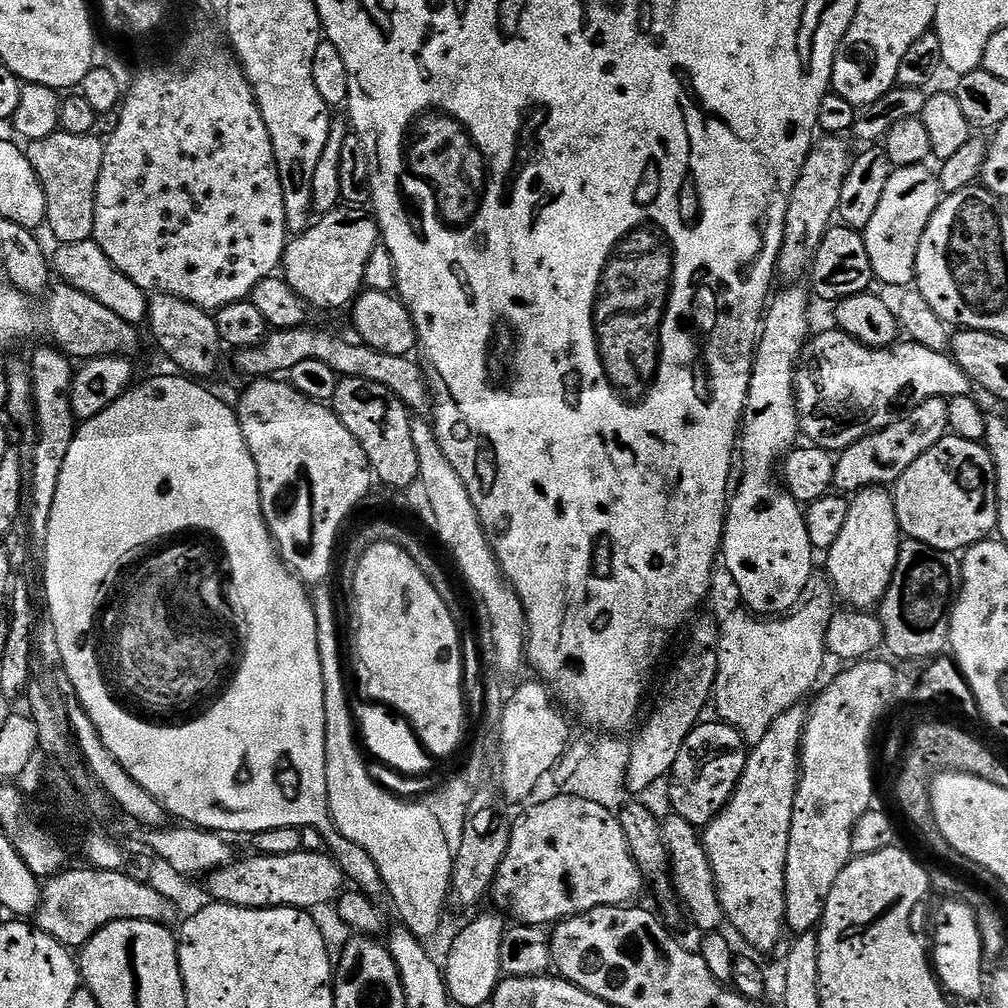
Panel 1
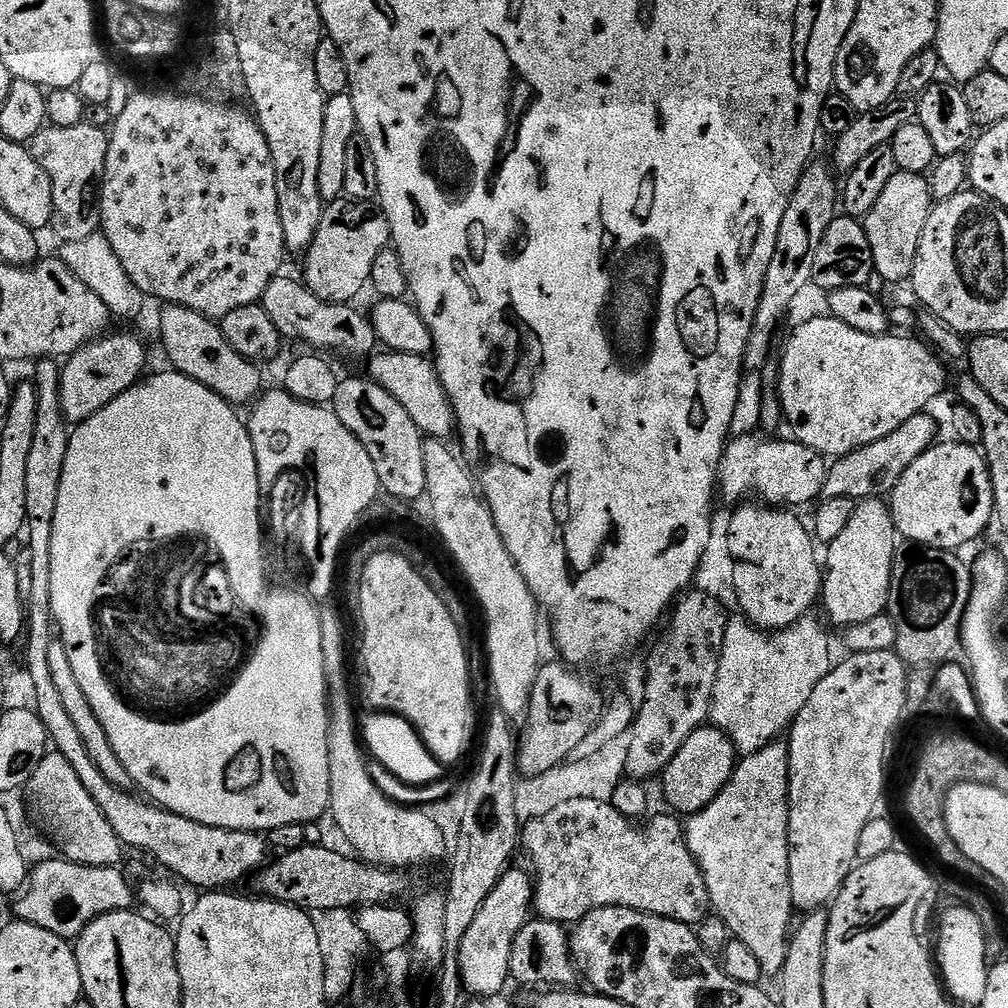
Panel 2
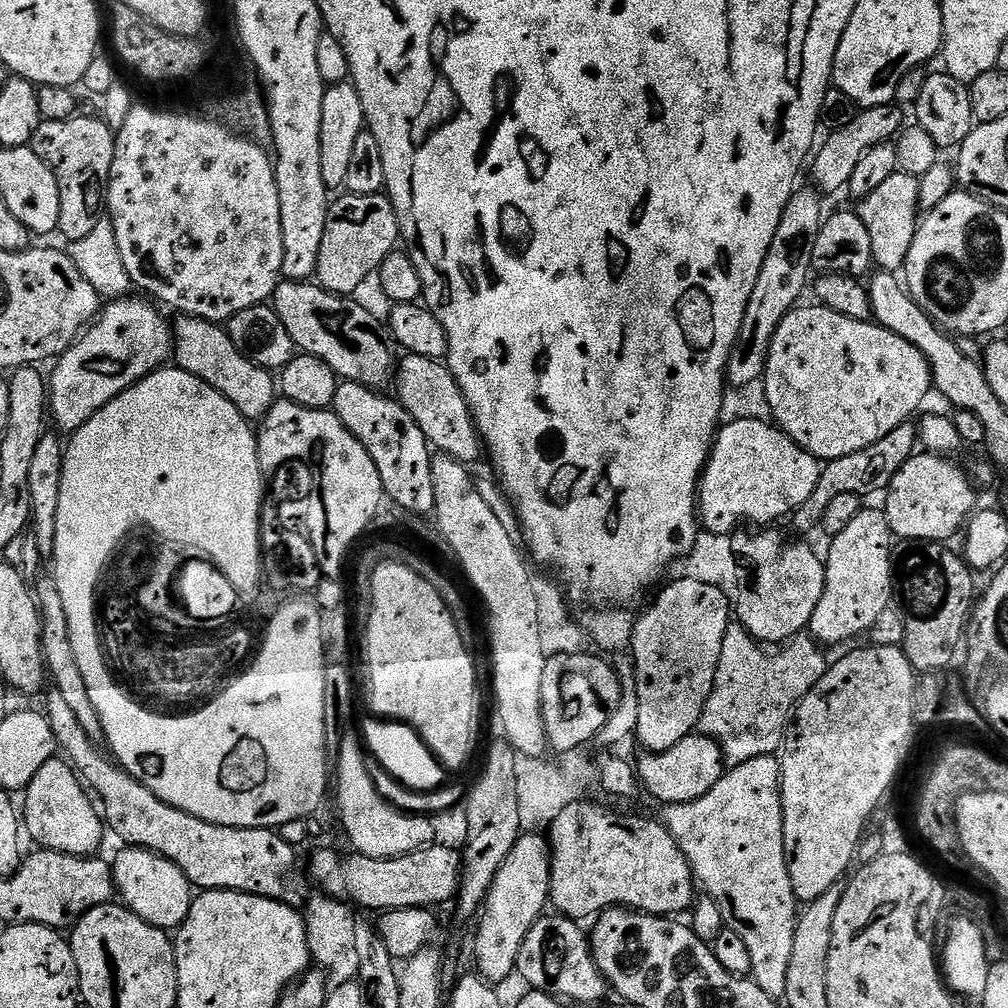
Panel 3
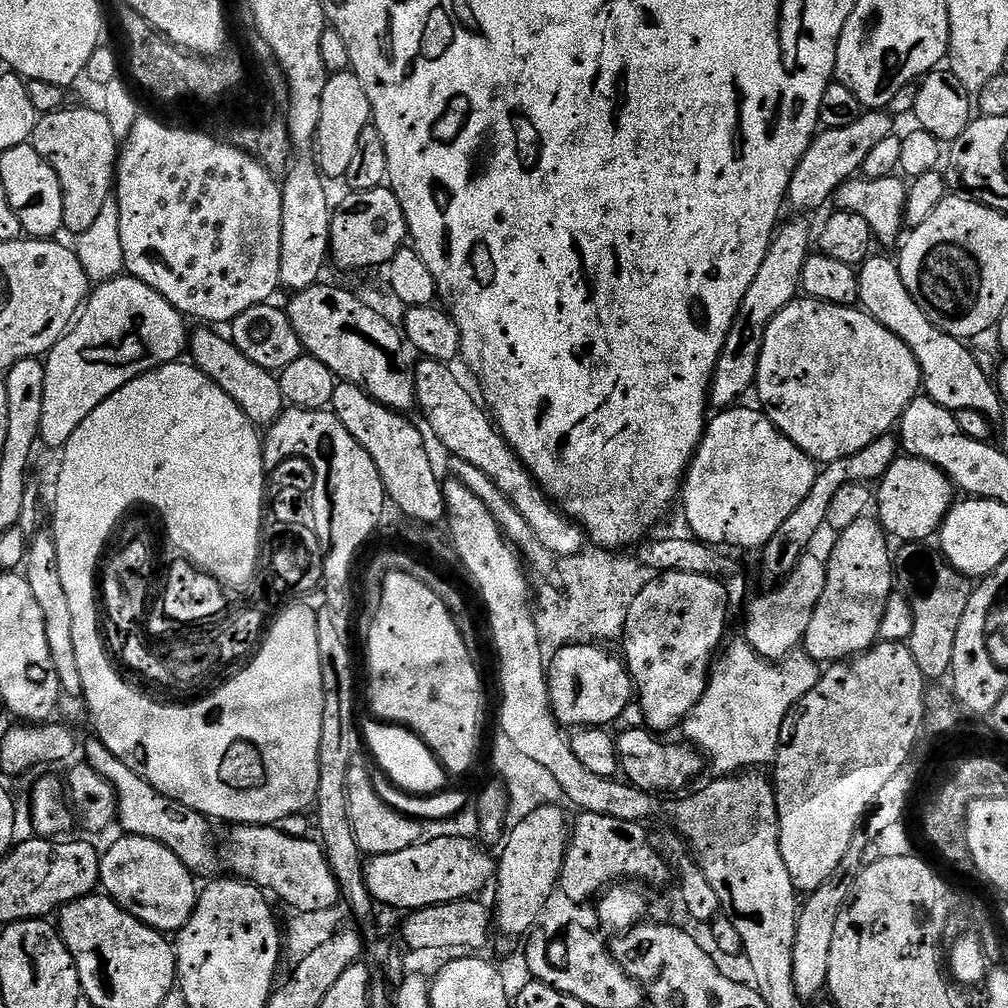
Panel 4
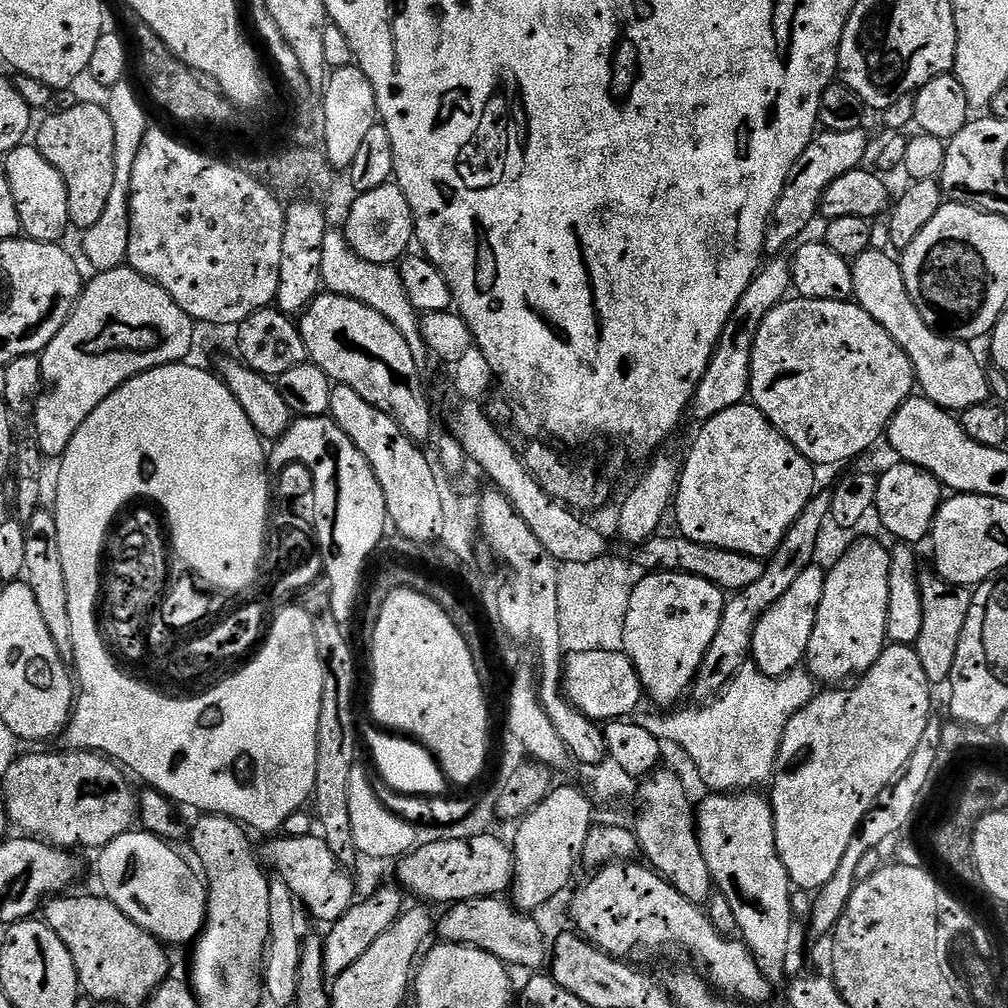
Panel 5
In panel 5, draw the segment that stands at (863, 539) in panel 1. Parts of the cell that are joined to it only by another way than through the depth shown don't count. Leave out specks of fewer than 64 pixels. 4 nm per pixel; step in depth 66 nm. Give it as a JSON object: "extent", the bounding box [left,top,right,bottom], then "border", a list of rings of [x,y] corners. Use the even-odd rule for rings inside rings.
{"extent":[806,540,892,686],"border":[[[860,540],[852,544],[840,556],[840,561],[827,569],[822,590],[822,602],[814,618],[814,634],[810,634],[810,646],[806,657],[807,671],[817,681],[836,686],[841,682],[859,678],[874,666],[874,662],[884,652],[888,635],[886,634],[886,610],[890,602],[890,562],[892,553],[876,540]]]}

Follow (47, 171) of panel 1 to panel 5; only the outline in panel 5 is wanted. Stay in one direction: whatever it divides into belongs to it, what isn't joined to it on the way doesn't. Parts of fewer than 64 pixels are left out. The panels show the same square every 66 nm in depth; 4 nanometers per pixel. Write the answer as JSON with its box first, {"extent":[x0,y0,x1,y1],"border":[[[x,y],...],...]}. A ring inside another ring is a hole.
{"extent":[34,102,114,230],"border":[[[81,102],[72,110],[56,110],[48,115],[52,114],[41,124],[39,121],[34,132],[34,147],[58,174],[62,174],[71,227],[83,230],[102,218],[114,186],[114,122],[110,122],[110,114],[103,103]]]}

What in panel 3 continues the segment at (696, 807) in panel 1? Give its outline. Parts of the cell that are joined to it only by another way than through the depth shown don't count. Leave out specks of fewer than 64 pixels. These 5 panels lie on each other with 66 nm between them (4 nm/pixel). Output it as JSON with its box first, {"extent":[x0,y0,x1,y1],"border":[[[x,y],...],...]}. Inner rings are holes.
{"extent":[634,734,726,806],"border":[[[693,734],[682,738],[682,742],[678,742],[678,746],[670,746],[670,750],[665,752],[641,751],[639,755],[640,757],[634,760],[636,779],[640,781],[645,793],[649,792],[650,795],[657,796],[662,802],[661,805],[664,806],[685,804],[702,798],[702,794],[708,793],[723,778],[726,771],[726,761],[722,750],[716,745],[715,740],[703,734]]]}

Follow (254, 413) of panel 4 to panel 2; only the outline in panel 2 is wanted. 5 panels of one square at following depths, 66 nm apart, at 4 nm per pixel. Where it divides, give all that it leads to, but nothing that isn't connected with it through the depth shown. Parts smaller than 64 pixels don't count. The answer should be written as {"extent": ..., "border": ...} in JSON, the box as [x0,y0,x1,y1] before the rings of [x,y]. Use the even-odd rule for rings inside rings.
{"extent":[160,304,265,406],"border":[[[170,304],[163,310],[165,312],[160,316],[160,340],[172,363],[169,365],[175,371],[202,382],[202,386],[214,390],[214,394],[233,406],[251,405],[261,395],[265,385],[263,386],[264,380],[256,369],[259,367],[253,361],[242,358],[242,354],[238,354],[238,350],[234,350],[234,346],[226,342],[217,321],[181,304]]]}

